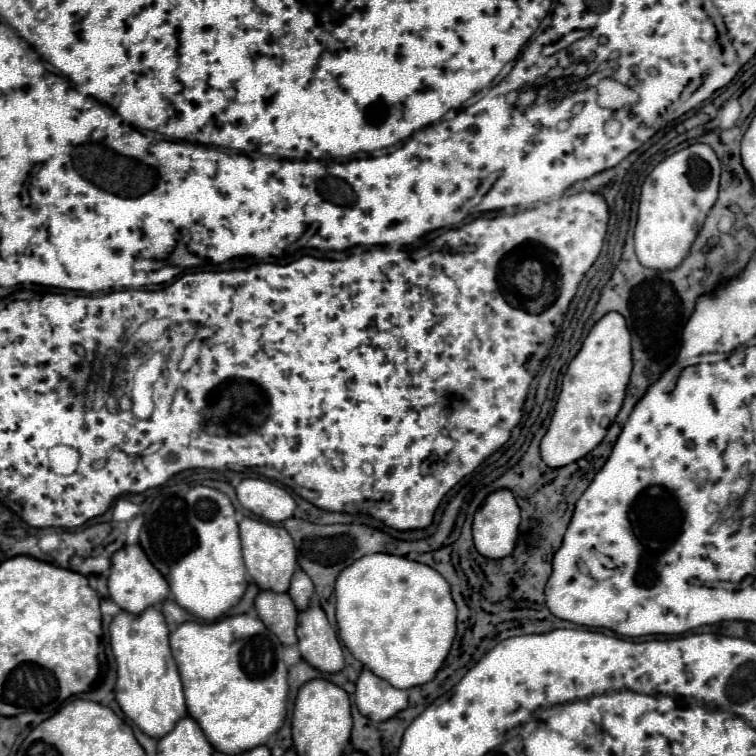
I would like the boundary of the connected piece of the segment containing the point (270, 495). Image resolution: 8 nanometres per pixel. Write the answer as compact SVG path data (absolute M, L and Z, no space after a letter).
M243 479L235 491L239 503L245 509L271 523L281 523L293 517L293 511L297 507L293 497L283 487L271 481Z

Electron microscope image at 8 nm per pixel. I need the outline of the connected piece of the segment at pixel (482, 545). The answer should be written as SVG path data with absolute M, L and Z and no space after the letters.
M509 489L491 493L473 519L473 541L487 559L503 559L515 549L519 507Z

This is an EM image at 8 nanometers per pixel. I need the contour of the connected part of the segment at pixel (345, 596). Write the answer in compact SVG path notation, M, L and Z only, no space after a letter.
M365 555L335 583L339 637L351 655L397 689L429 683L443 665L457 631L449 583L429 565L397 555Z

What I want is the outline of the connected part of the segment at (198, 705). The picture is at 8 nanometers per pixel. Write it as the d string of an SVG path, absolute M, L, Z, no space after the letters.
M233 615L215 623L181 623L171 633L171 651L183 681L189 717L199 723L215 751L239 755L253 747L265 745L267 739L281 729L285 721L285 703L289 687L288 670L283 663L283 645L269 629L253 615Z

